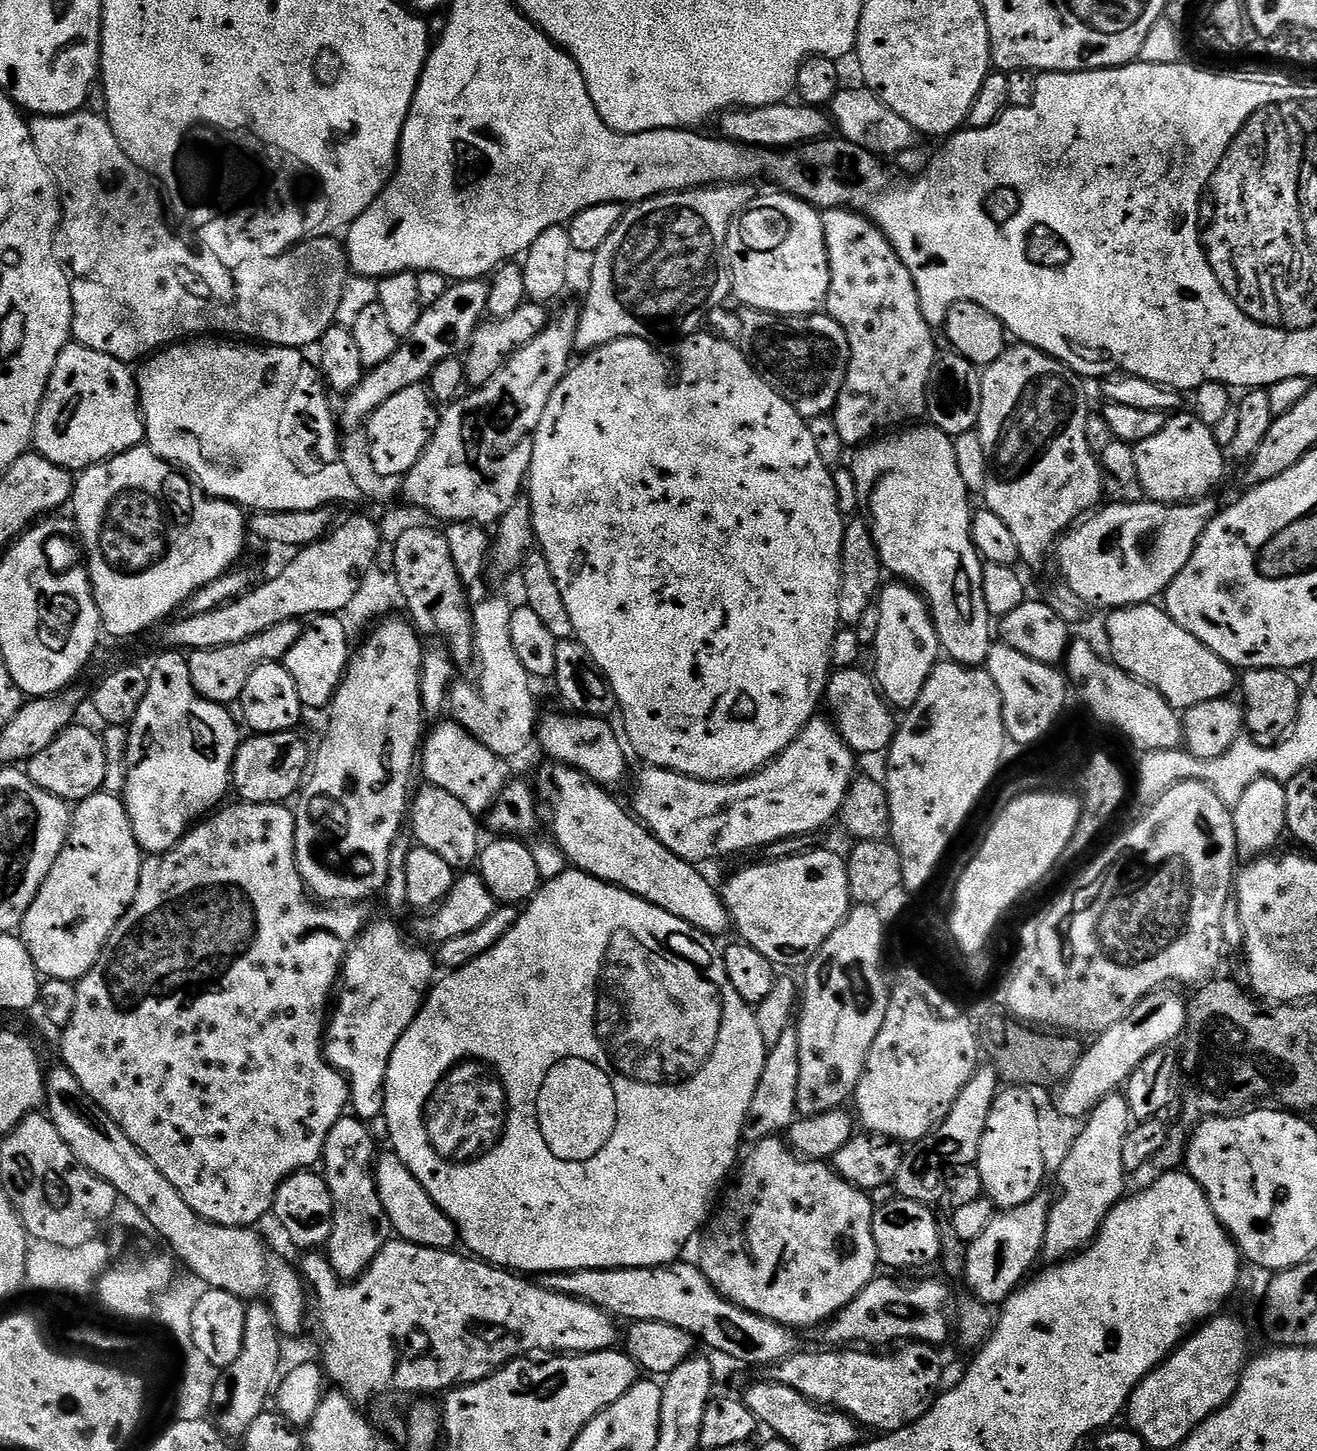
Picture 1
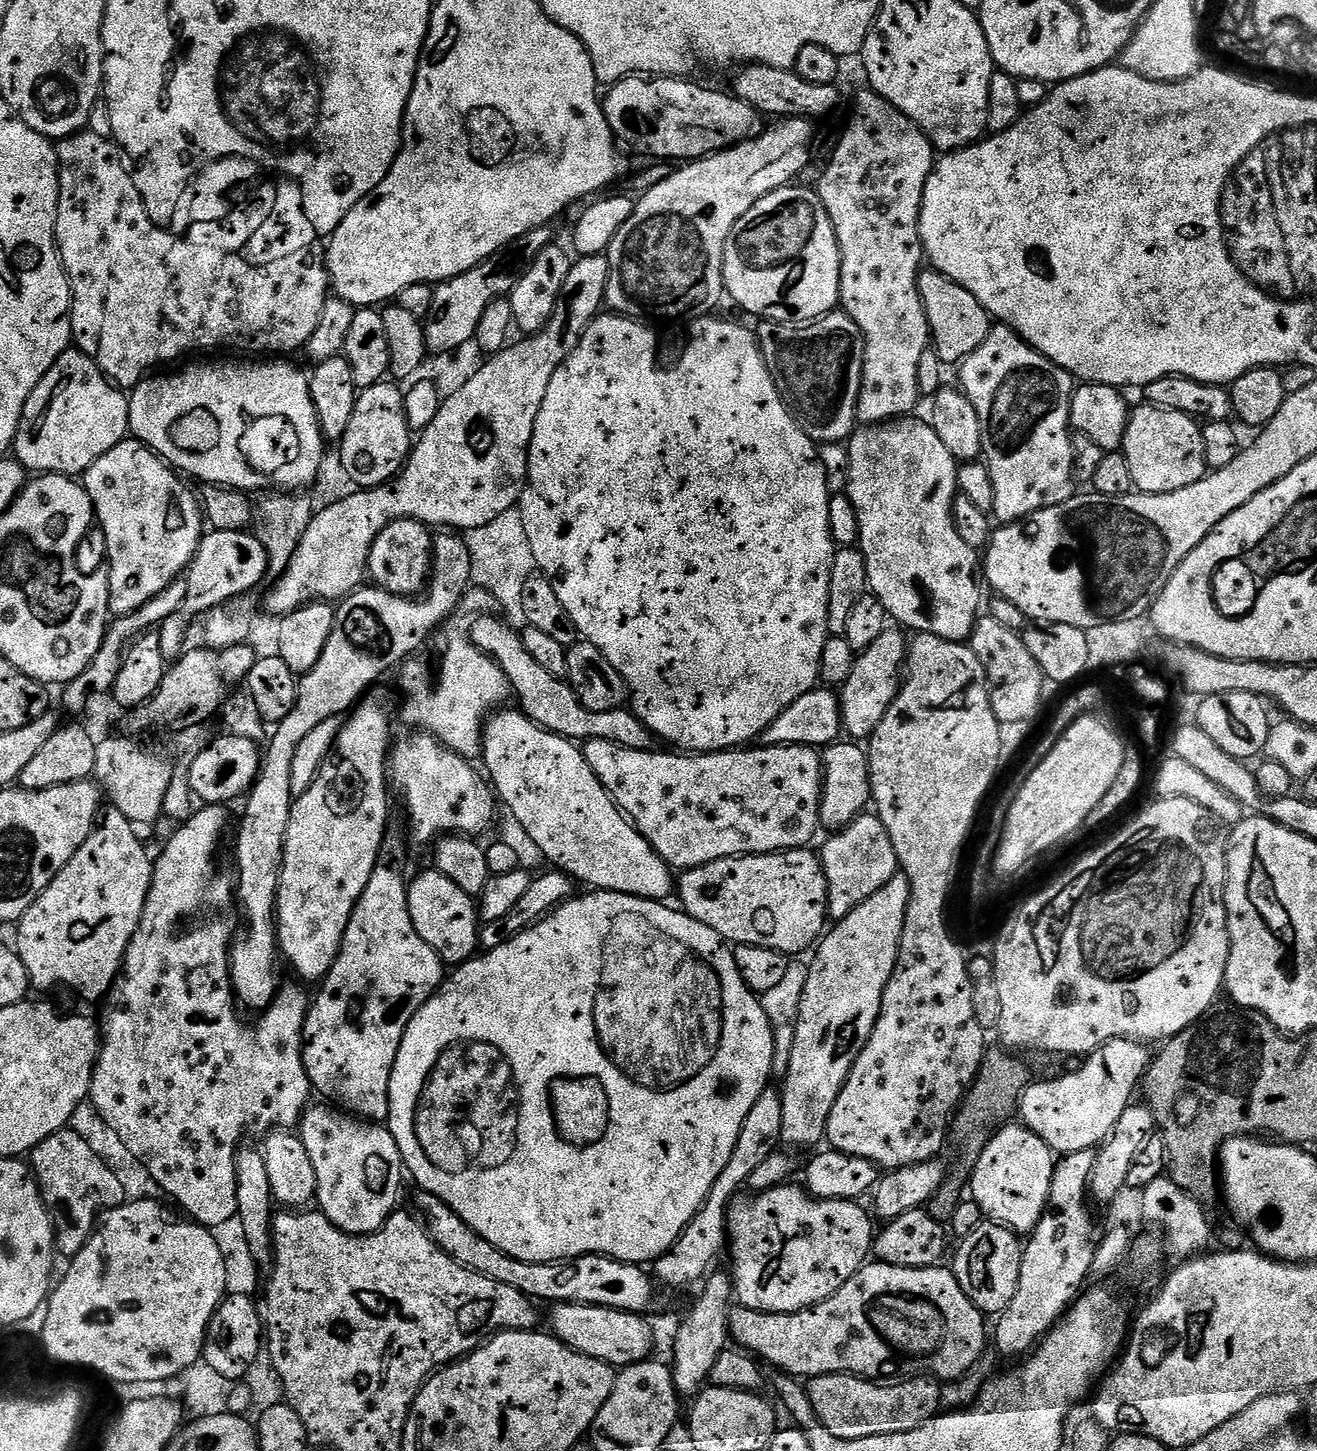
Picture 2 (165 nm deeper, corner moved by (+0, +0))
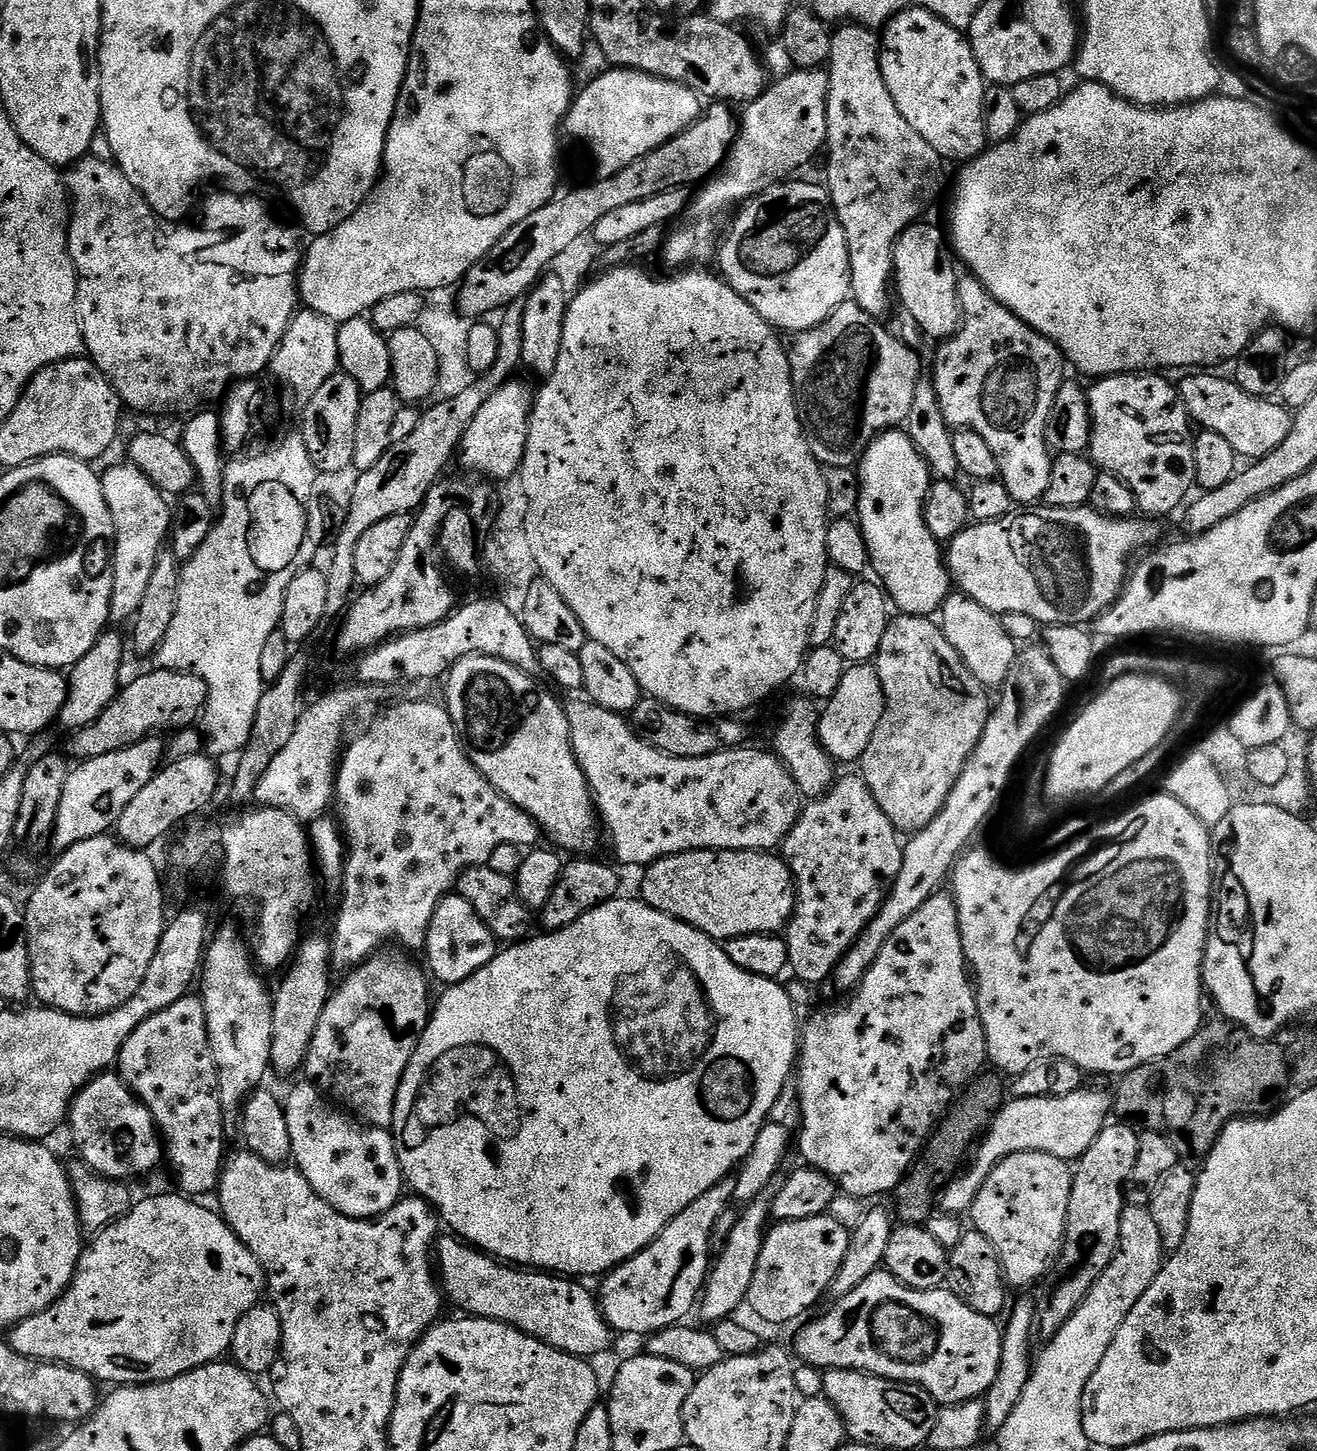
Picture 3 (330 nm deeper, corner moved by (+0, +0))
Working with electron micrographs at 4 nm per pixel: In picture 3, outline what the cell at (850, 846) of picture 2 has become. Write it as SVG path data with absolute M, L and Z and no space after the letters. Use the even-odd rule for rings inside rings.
M853 774L853 776L841 775L826 795L820 796L816 800L808 800L801 807L798 822L794 822L790 834L785 838L782 845L782 859L788 865L788 869L792 872L792 879L796 882L796 905L786 929L788 968L802 983L820 984L827 976L829 979L835 973L836 967L840 965L840 960L854 946L854 942L862 934L862 930L866 930L868 923L880 913L880 907L884 905L888 891L891 890L893 882L898 878L898 870L902 870L903 853L904 844L902 843L901 833L892 825L890 818L886 818L886 814L882 814L882 806L878 806L870 786L866 786L863 776L859 774Z

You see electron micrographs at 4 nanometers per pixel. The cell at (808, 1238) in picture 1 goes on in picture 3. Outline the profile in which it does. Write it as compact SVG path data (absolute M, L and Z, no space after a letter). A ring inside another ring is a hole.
M830 1214L798 1222L785 1220L769 1227L754 1270L754 1282L750 1282L747 1307L752 1307L768 1324L788 1324L810 1311L831 1289L846 1258L849 1235L849 1229Z

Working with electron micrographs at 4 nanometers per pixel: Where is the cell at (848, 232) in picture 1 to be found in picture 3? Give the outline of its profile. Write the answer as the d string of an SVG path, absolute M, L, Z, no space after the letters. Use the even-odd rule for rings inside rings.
M844 22L832 33L832 49L826 65L828 73L828 142L826 145L826 156L828 152L828 180L826 179L826 187L829 196L832 197L832 208L836 211L838 222L846 234L846 246L850 250L851 299L858 306L862 306L862 310L866 310L866 314L877 318L884 318L884 315L888 312L888 307L892 304L892 300L894 304L894 273L896 271L894 250L896 249L898 238L907 228L923 217L920 215L923 214L924 207L928 204L928 199L939 190L940 183L944 180L944 168L946 168L945 161L940 159L938 150L934 150L934 146L930 146L930 142L926 142L926 138L922 138L922 134L918 134L918 130L914 130L914 126L910 126L910 122L906 122L906 118L902 118L902 114L898 114L898 106L894 106L894 98L890 98L890 90L882 78L881 51L881 37L873 29L866 28L863 24L855 22Z

